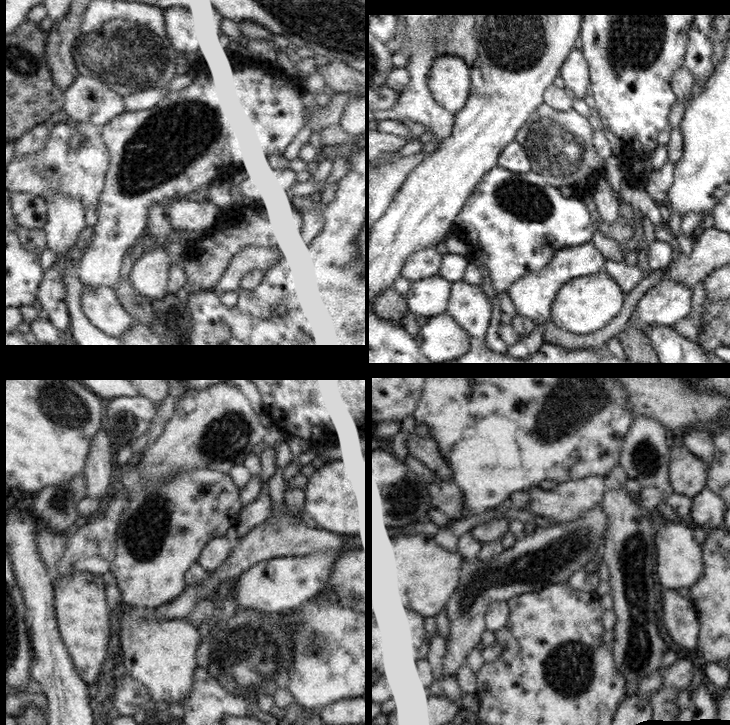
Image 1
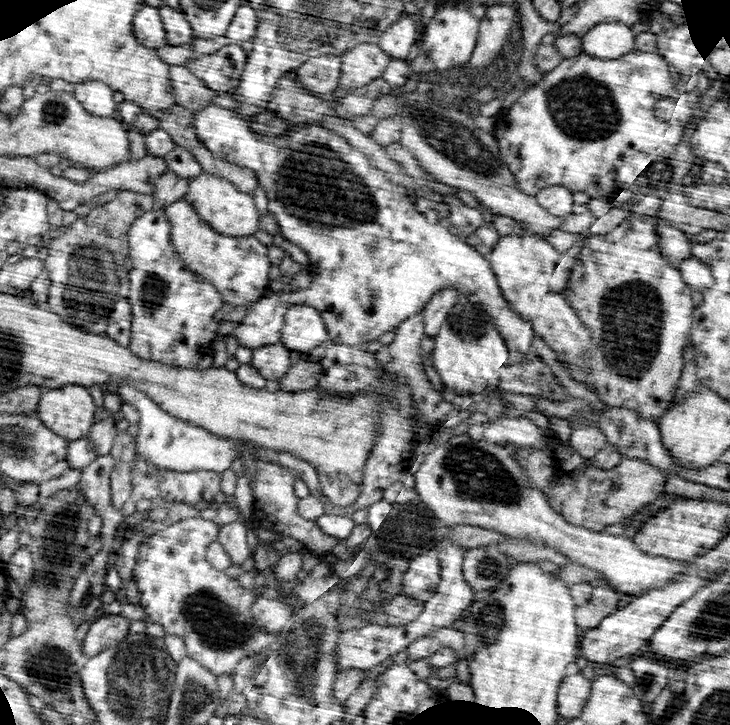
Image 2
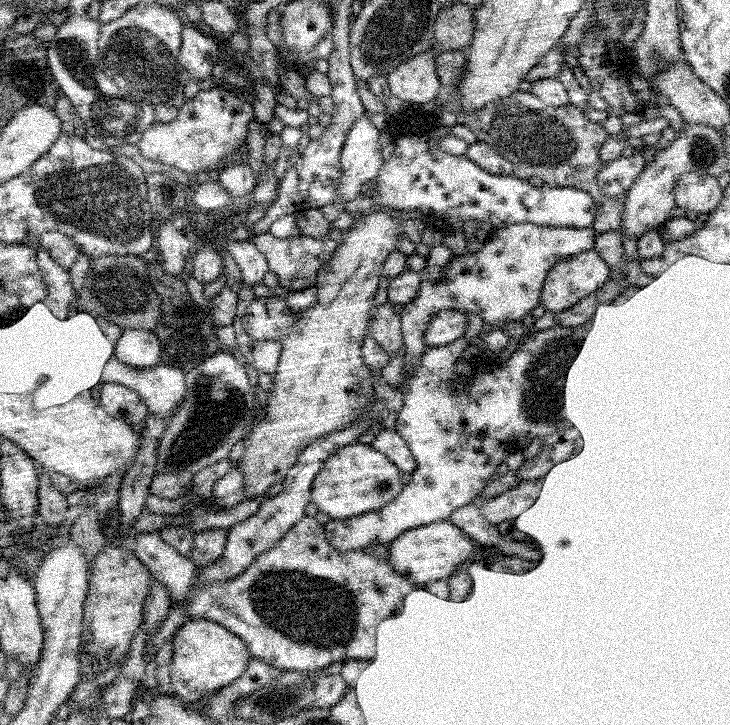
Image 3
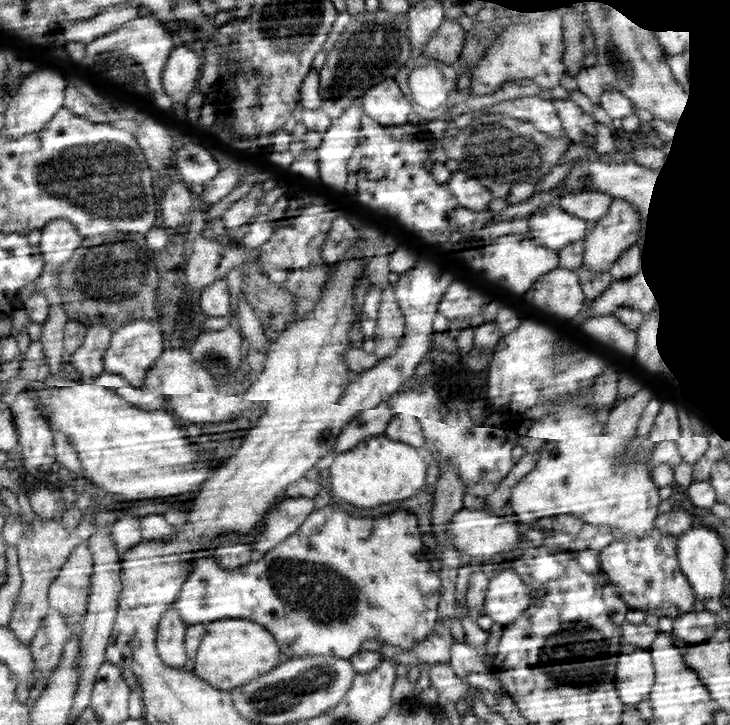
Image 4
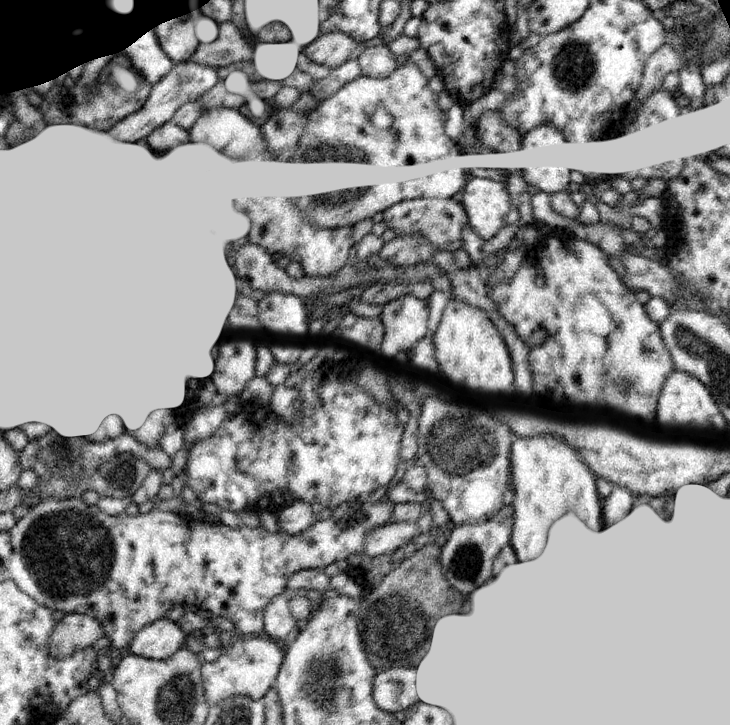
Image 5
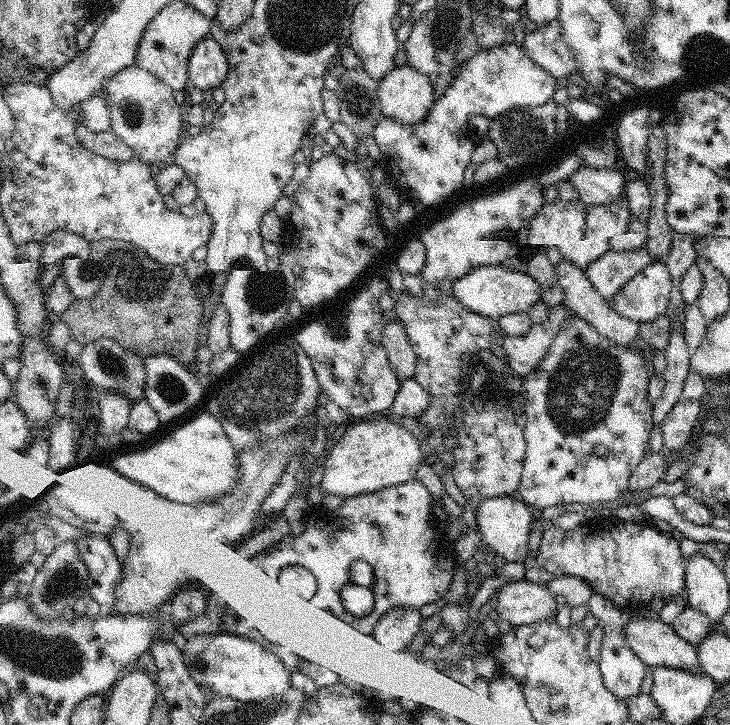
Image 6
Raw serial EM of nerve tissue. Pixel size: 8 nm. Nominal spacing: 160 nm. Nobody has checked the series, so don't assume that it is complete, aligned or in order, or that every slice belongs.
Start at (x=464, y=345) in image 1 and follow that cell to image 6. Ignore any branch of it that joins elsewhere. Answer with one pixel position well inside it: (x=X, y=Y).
(x=490, y=293)

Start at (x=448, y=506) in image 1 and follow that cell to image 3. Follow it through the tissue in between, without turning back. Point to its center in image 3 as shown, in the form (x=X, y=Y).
(x=389, y=442)

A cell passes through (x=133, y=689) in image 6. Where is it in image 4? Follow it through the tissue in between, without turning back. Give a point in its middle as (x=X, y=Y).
(x=173, y=630)

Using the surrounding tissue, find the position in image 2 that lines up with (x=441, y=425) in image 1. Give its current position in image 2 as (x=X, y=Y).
(x=389, y=311)

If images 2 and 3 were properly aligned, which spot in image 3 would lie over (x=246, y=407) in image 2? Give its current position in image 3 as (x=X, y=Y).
(x=368, y=250)

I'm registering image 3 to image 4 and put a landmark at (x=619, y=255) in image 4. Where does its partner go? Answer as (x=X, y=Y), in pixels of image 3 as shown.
(x=644, y=234)

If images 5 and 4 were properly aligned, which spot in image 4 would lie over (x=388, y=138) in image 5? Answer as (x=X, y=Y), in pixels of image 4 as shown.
(x=588, y=459)

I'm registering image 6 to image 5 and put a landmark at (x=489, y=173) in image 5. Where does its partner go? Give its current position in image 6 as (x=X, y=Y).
(x=522, y=536)

